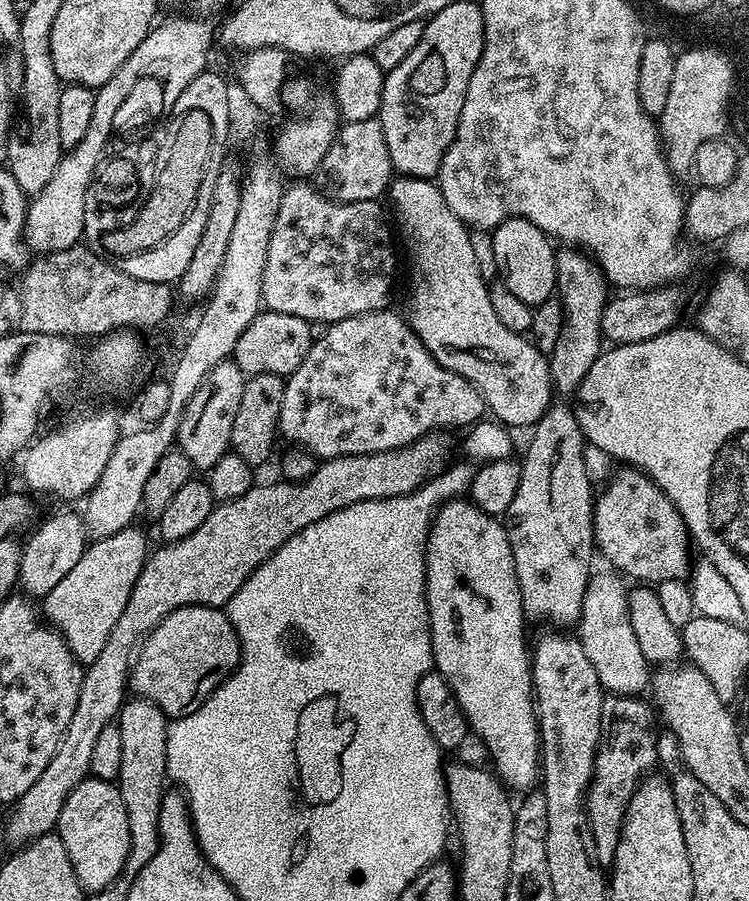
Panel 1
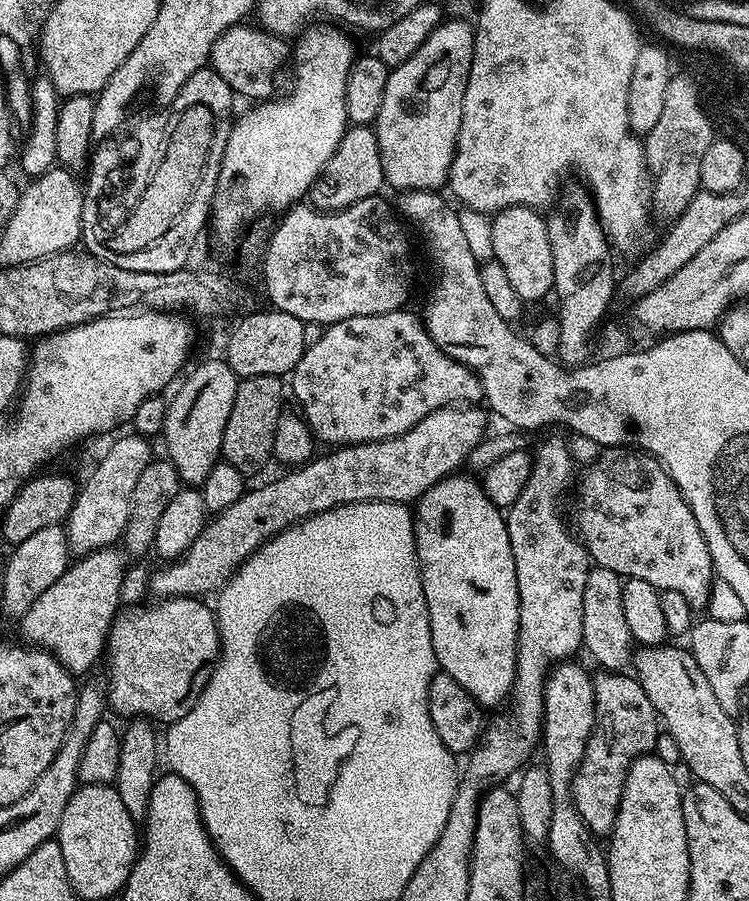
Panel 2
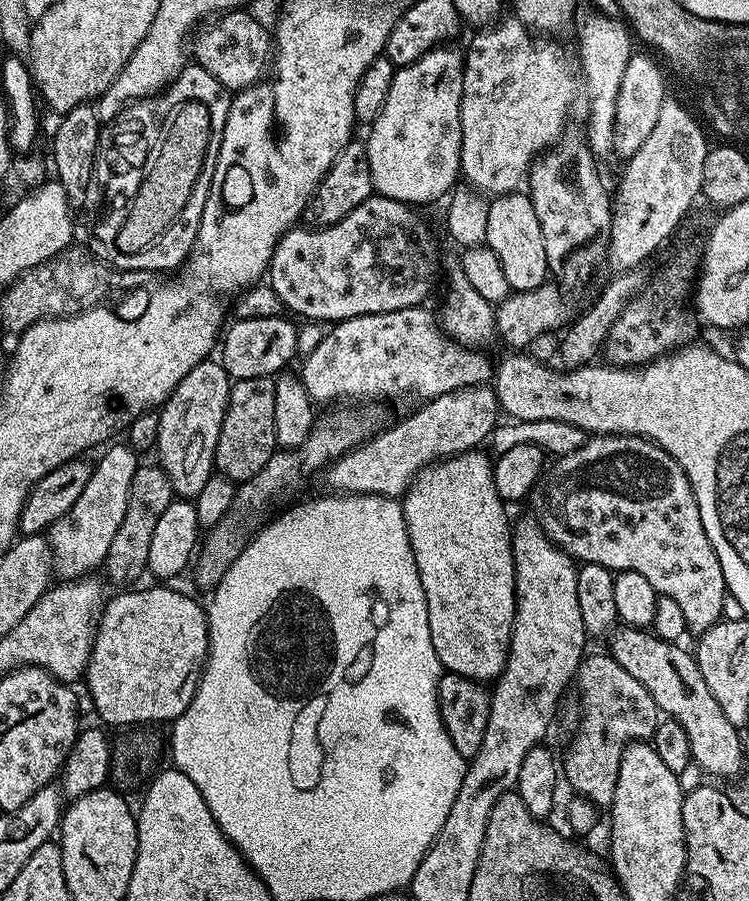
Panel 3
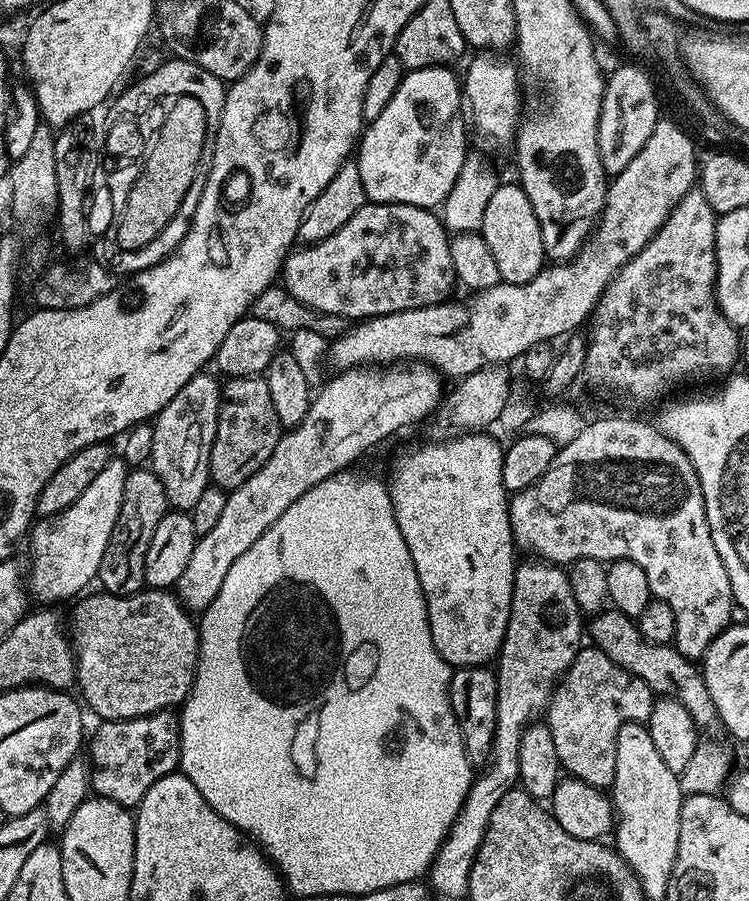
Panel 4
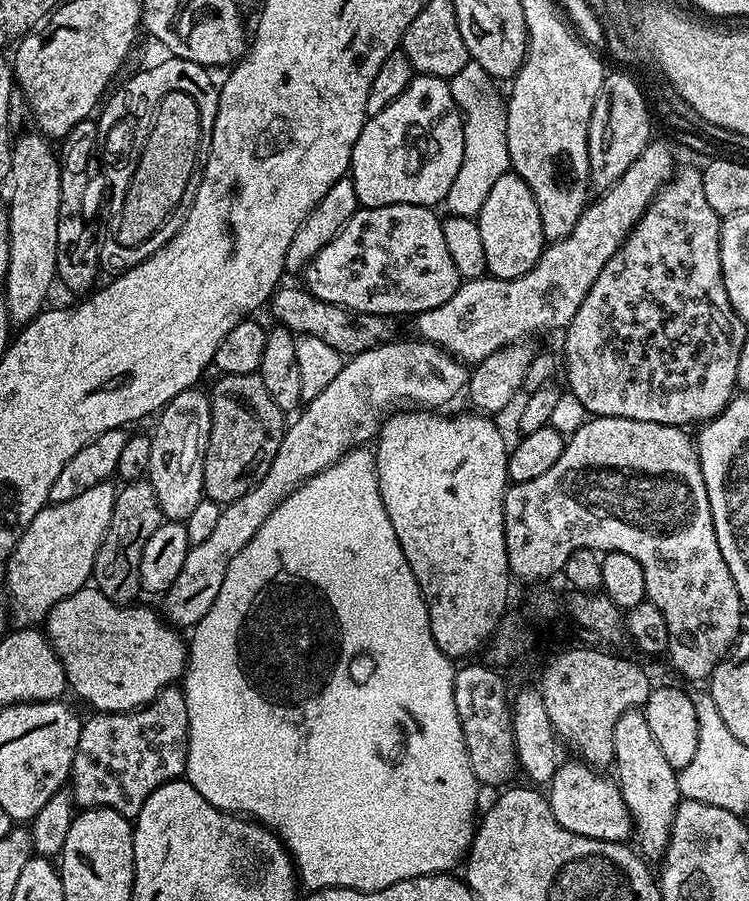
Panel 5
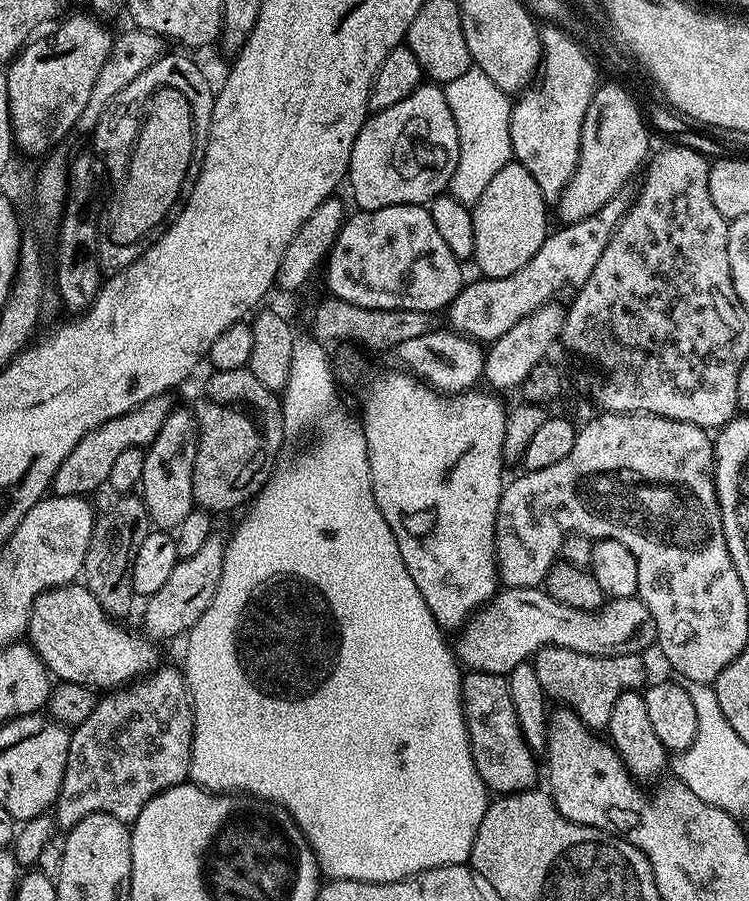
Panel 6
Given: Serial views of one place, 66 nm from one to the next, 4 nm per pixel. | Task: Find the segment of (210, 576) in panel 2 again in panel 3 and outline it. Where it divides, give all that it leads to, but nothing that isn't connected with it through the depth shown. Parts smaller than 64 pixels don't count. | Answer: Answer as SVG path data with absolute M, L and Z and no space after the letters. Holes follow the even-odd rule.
M492 386L459 388L450 394L442 394L433 400L425 400L417 408L420 409L410 413L405 420L398 421L393 428L388 428L385 432L377 431L364 443L350 449L343 456L339 456L327 465L328 484L332 487L329 489L340 494L355 494L357 496L403 497L404 493L408 491L408 487L412 485L412 479L429 464L479 449L487 441L493 428L496 427L500 412L500 404L496 401L496 390Z

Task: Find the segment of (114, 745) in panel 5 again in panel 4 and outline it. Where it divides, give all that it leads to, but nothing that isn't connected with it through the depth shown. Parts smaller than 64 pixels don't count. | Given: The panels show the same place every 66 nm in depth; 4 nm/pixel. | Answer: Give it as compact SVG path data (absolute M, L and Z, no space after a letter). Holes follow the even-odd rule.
M165 710L155 712L149 716L139 716L138 718L130 718L129 720L105 720L97 723L96 733L91 733L90 739L86 744L86 752L88 748L87 759L90 761L91 767L91 791L98 796L105 796L114 802L118 802L123 808L132 810L140 805L142 798L146 794L146 790L150 790L150 786L154 786L154 782L158 782L158 778L166 778L171 772L177 771L180 767L180 722L179 719L171 711Z

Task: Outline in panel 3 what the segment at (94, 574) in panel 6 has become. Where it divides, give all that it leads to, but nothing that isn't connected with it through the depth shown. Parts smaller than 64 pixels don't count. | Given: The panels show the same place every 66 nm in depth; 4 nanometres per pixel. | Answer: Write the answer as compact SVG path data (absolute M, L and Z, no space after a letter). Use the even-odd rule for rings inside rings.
M141 463L136 469L134 478L130 482L130 490L128 491L128 501L126 502L126 514L122 518L122 526L118 526L118 534L114 534L114 542L110 542L110 550L106 554L102 568L108 571L107 579L114 583L120 584L116 586L132 586L140 575L145 575L148 559L150 558L150 538L154 538L154 525L157 524L158 518L162 518L166 506L170 506L170 502L174 498L172 483L166 475L163 468L155 463Z

